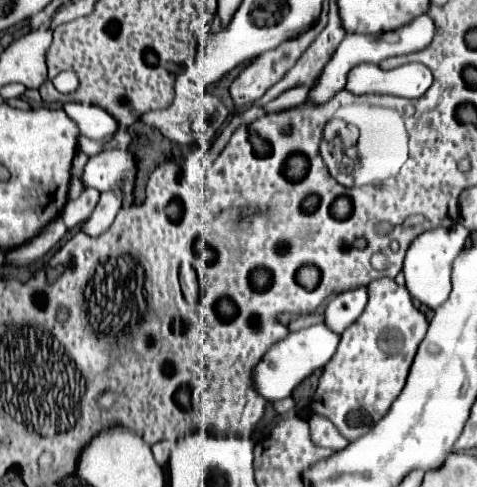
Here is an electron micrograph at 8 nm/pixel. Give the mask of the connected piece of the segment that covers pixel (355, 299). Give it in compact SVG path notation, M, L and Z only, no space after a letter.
M359 287L353 291L345 291L337 295L325 309L325 323L337 331L343 333L347 325L351 325L365 309L367 305L367 289Z

